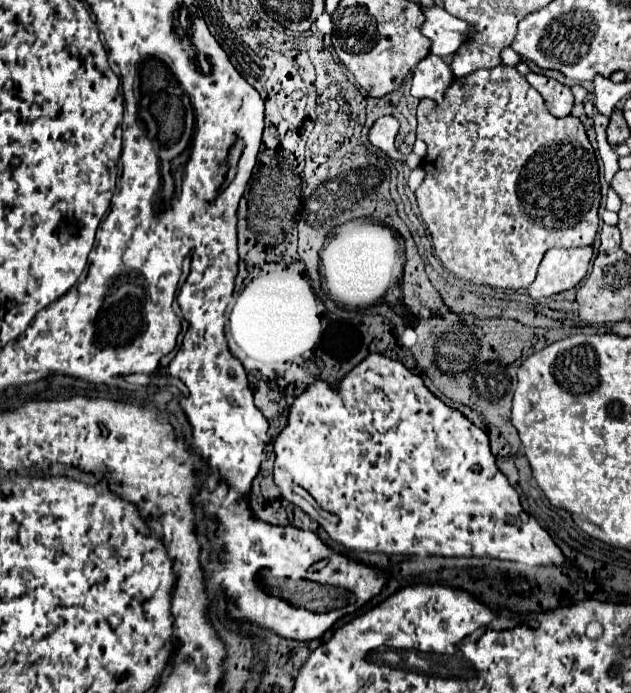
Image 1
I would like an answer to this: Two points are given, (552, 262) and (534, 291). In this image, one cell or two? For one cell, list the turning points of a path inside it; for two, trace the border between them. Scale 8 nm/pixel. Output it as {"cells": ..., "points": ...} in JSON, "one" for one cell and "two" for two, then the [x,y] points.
{"cells":"one","points":[[544,277]]}

